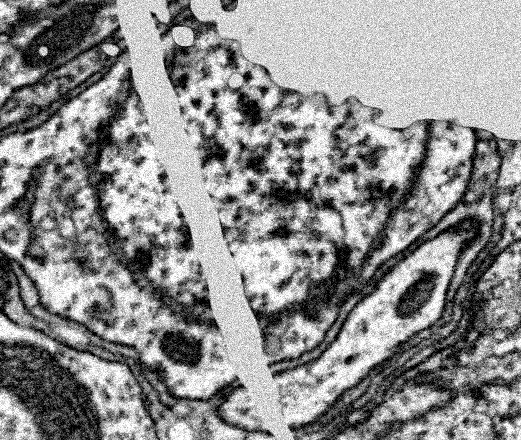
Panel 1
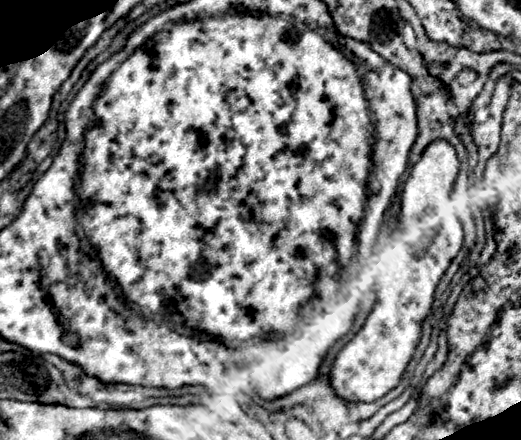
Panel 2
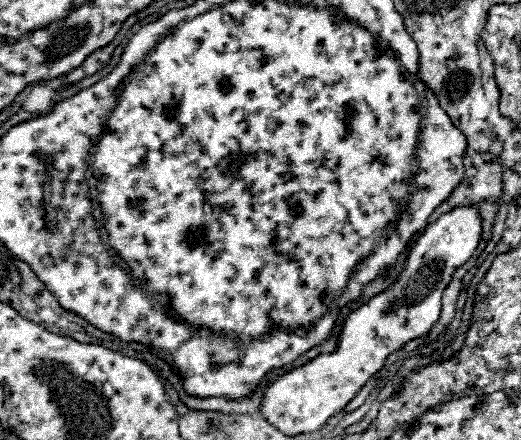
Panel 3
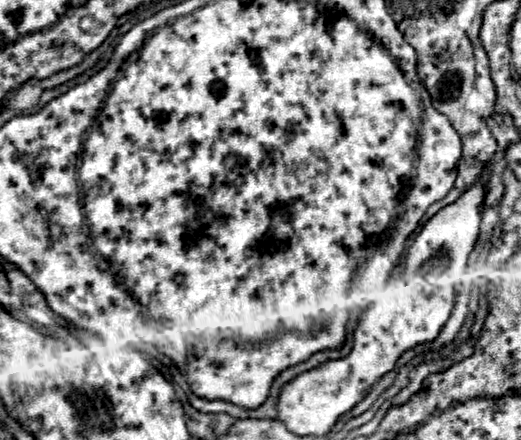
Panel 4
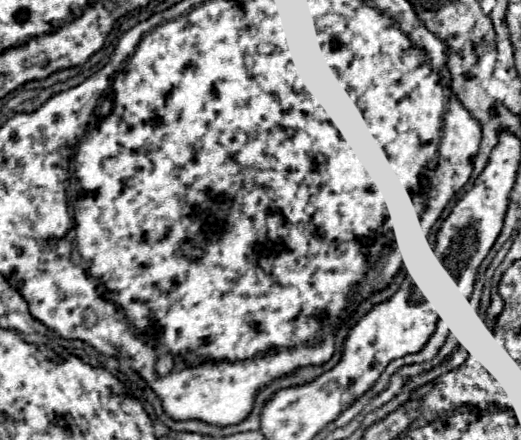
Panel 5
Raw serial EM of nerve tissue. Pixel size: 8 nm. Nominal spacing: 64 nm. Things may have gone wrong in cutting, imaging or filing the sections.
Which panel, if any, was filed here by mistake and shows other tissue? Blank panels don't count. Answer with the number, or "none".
none

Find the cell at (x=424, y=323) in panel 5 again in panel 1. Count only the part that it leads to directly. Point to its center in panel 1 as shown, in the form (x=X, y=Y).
(x=412, y=296)

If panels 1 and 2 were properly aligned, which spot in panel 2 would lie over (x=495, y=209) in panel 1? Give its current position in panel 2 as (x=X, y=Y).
(x=452, y=136)

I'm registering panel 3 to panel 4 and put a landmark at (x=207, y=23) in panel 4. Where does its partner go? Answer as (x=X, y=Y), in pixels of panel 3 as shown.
(x=215, y=22)

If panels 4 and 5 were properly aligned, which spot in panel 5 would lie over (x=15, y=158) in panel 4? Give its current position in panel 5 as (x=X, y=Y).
(x=11, y=164)

